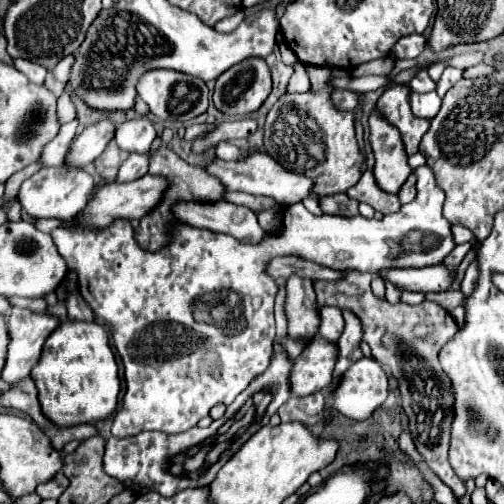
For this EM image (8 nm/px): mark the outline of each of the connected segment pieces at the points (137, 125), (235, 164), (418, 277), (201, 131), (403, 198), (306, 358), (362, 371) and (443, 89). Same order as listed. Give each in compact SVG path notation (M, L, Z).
M147 117L129 119L115 133L117 145L129 153L147 153L155 137L157 133Z
M253 153L245 161L223 161L223 159L215 157L211 161L211 165L205 167L205 171L209 175L221 179L221 183L227 187L227 191L243 191L243 193L251 193L251 195L271 197L283 207L303 201L305 197L311 195L311 189L313 189L313 181L307 175L283 169L283 165L279 165L267 153Z
M433 265L423 269L387 269L379 273L381 279L391 281L399 291L445 291L451 287L453 277L445 265Z
M205 123L205 125L189 125L187 131L185 131L185 139L187 139L187 141L193 141L193 139L205 135L205 133L211 131L211 129L213 129L213 125L209 125L209 123Z
M411 175L405 181L405 185L401 187L401 191L399 191L399 201L401 201L402 205L411 203L415 199L415 195L417 195L417 191L415 191L415 175Z
M313 337L313 341L295 359L291 371L291 393L305 397L323 391L331 385L333 369L337 361L337 343L323 337Z
M359 359L331 391L329 405L349 419L367 419L387 399L387 373L375 359Z
M445 67L441 79L437 81L437 89L435 89L439 93L439 97L443 97L461 77L463 77L463 71L461 69L457 69L457 67Z

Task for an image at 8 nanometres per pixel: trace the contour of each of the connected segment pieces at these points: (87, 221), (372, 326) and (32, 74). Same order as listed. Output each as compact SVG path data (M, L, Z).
M149 173L131 183L101 185L99 193L91 199L91 203L87 205L85 213L77 219L77 223L81 223L83 229L99 229L99 227L111 225L111 221L119 217L121 219L141 219L161 203L165 189L167 189L167 179L161 175L149 175Z
M351 273L343 281L317 281L315 295L319 307L335 305L339 309L351 309L363 323L363 341L369 343L373 357L397 379L401 393L401 407L409 417L411 439L429 465L429 469L455 493L463 497L467 493L465 483L455 477L455 471L449 465L447 451L451 441L451 421L455 417L453 397L451 397L451 379L443 373L439 365L439 349L451 341L459 331L455 319L437 303L423 301L419 305L395 303L391 305L385 299L379 299L371 291L371 273Z
M13 59L13 65L15 69L19 69L21 73L25 73L33 83L43 83L45 81L45 75L47 71L41 67L41 65L35 65L33 61L23 61L23 59Z

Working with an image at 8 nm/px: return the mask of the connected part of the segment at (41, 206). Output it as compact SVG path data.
M69 165L59 167L45 167L27 181L23 181L19 189L19 203L23 211L27 211L31 217L55 217L55 219L73 219L81 209L87 205L87 195L91 187L95 185L93 177L85 169L73 169Z

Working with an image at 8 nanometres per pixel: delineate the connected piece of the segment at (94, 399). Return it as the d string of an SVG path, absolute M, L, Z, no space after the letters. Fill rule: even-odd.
M61 323L45 341L39 363L31 371L43 415L59 429L107 419L117 409L121 381L107 331L97 323Z

